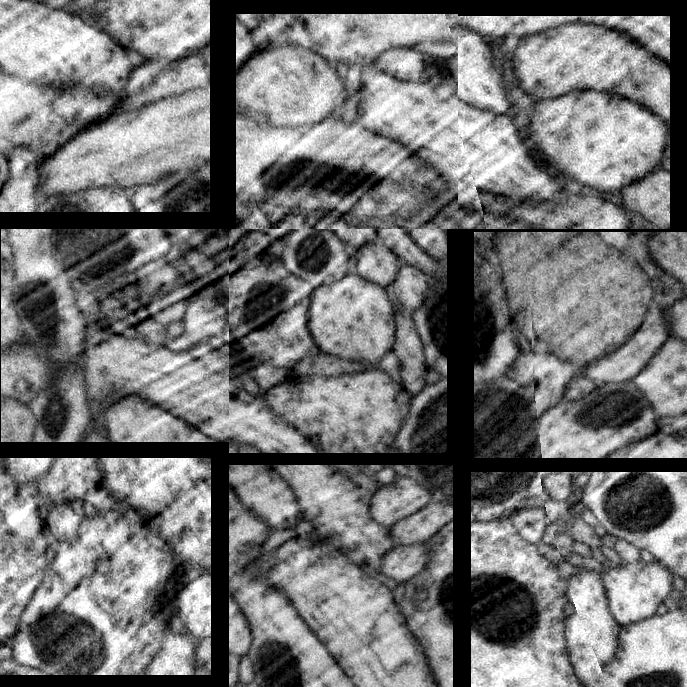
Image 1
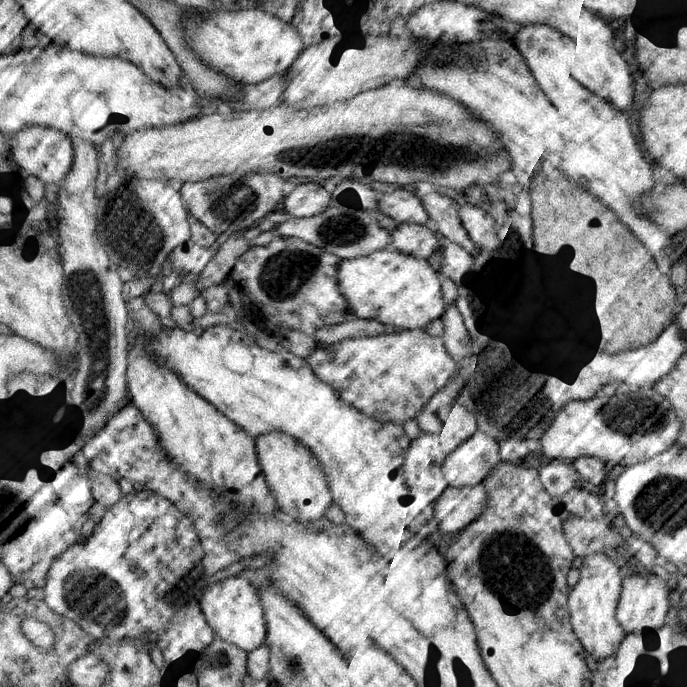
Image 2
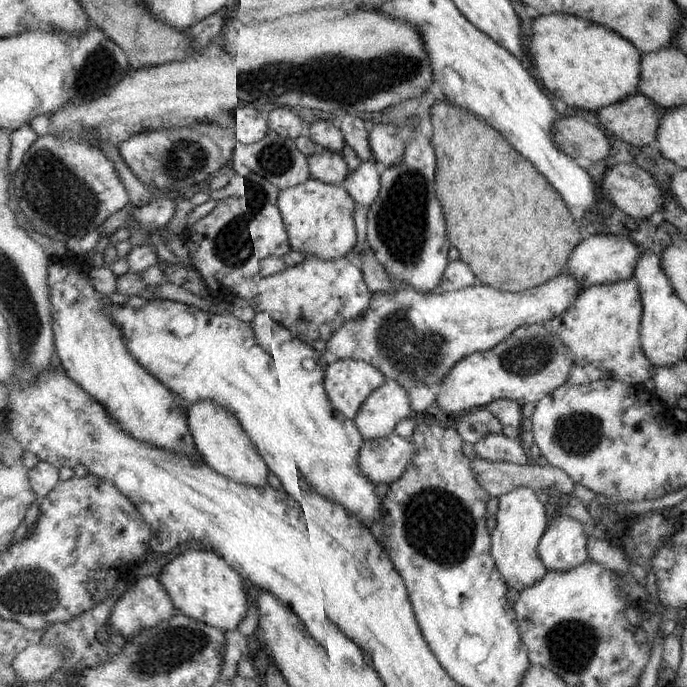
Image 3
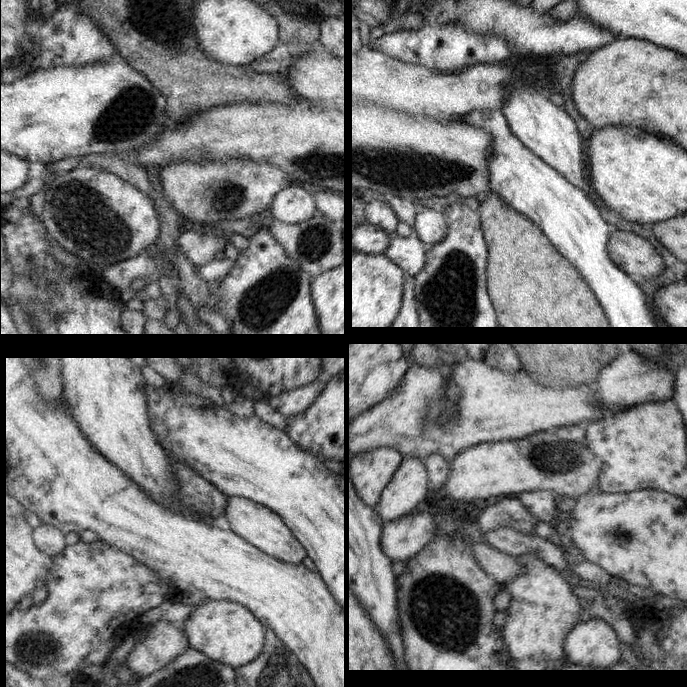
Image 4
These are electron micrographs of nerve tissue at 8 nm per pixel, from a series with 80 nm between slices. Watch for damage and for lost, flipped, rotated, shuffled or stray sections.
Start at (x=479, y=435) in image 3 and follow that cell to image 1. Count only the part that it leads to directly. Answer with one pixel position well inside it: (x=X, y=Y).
(x=531, y=521)

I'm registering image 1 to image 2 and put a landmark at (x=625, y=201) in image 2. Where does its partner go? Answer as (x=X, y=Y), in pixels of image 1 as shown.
(x=555, y=217)

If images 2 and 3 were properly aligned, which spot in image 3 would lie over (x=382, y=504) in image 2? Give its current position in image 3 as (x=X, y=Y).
(x=304, y=424)

